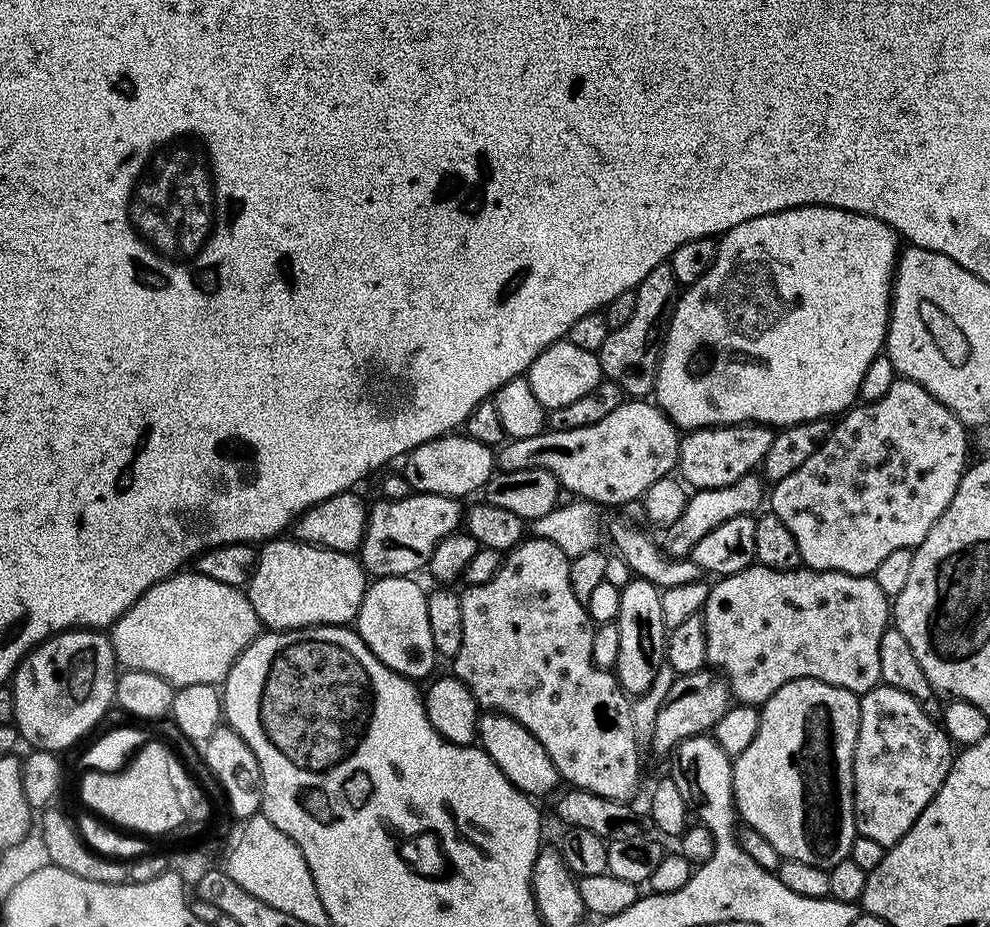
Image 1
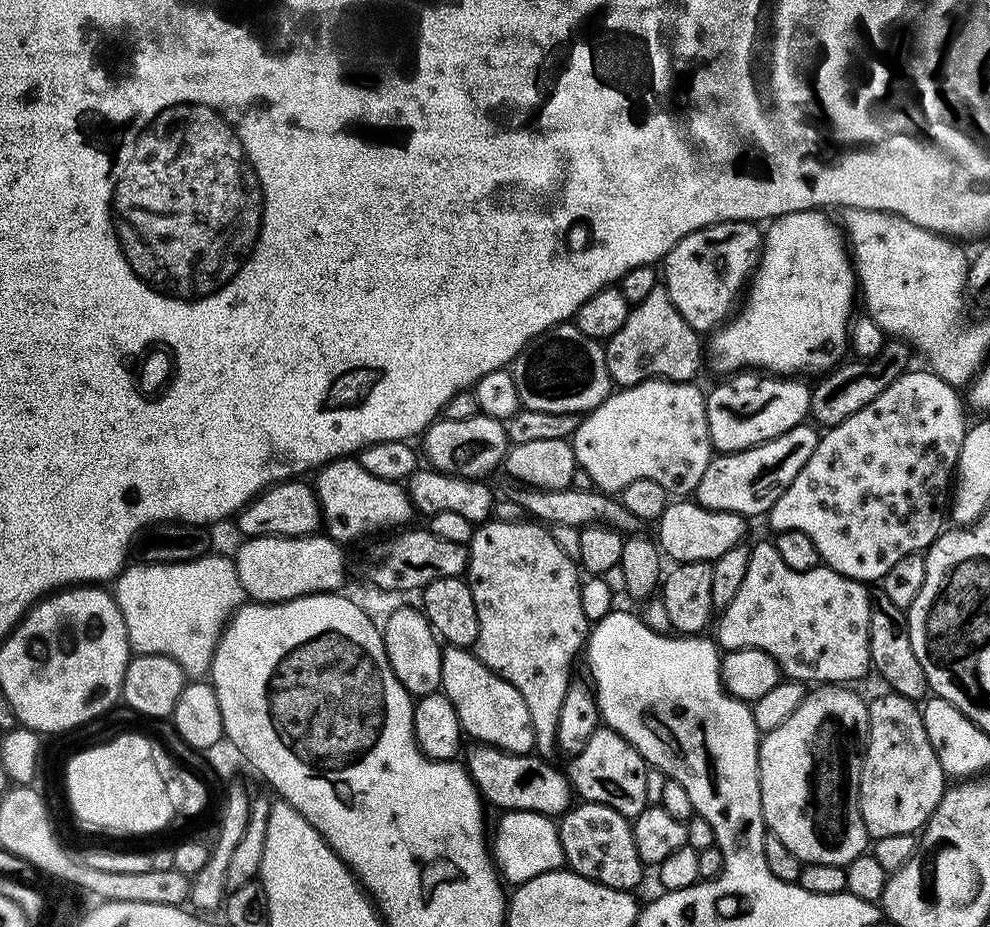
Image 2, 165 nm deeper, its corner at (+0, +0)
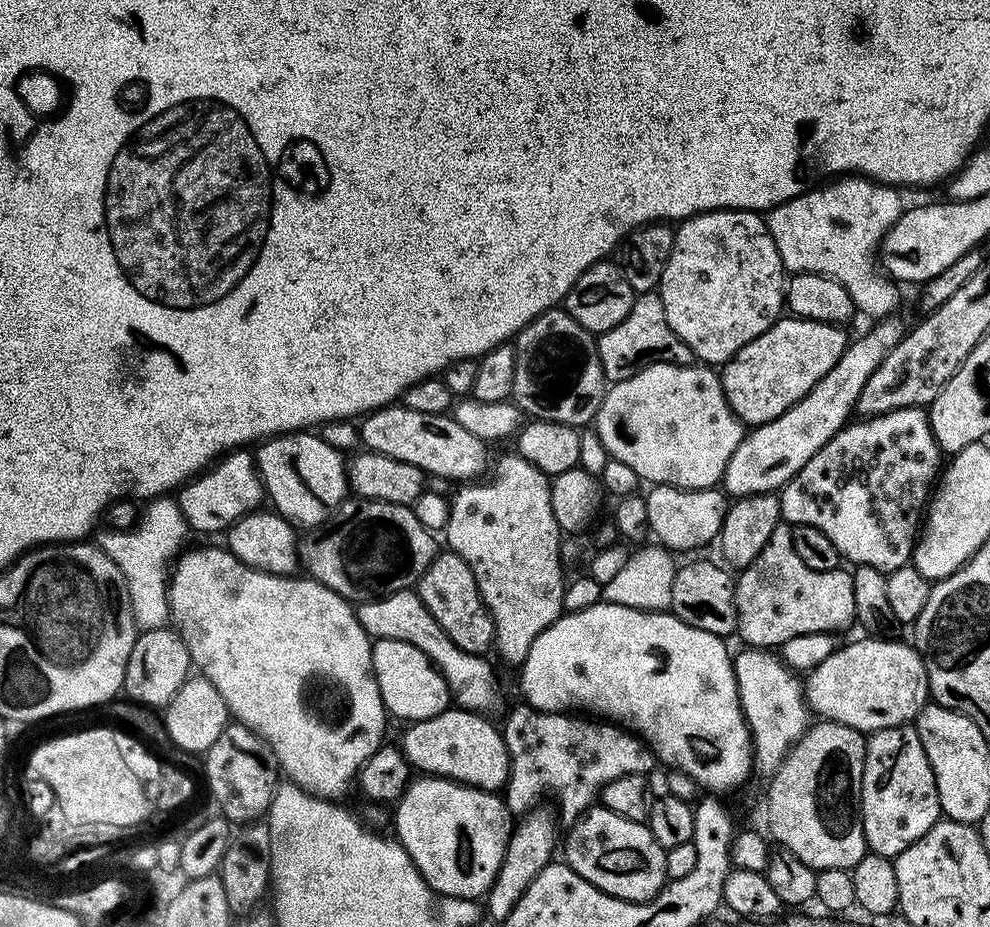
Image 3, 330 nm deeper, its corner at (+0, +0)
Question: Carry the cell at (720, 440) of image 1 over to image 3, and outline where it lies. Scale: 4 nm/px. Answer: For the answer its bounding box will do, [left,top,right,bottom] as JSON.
[718,318,850,426]

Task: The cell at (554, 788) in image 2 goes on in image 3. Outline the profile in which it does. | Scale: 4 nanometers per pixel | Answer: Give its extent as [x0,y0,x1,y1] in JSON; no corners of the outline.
[400,706,509,791]

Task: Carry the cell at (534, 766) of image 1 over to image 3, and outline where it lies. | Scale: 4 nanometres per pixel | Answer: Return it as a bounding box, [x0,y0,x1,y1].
[358,591,500,714]

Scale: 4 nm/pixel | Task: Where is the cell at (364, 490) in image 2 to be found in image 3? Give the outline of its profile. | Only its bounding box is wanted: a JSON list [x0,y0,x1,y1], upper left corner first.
[254,431,349,530]

